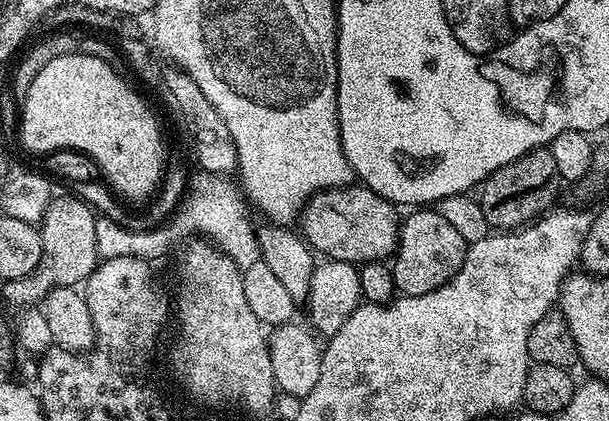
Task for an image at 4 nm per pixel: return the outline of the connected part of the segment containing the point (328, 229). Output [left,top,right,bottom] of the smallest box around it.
[299,183,402,267]

